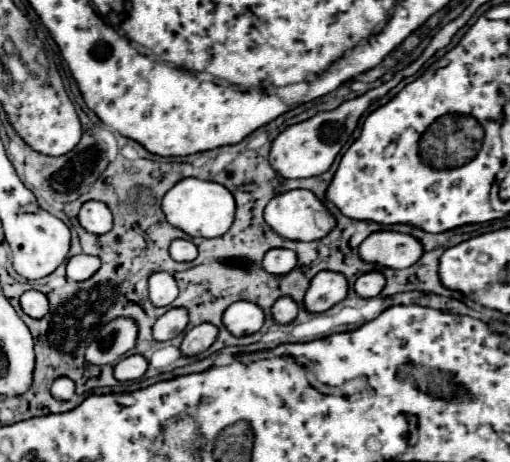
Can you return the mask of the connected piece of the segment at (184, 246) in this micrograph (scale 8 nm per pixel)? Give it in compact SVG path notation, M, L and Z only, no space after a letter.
M174 239L170 245L170 255L174 261L192 261L198 255L198 249L192 241Z

